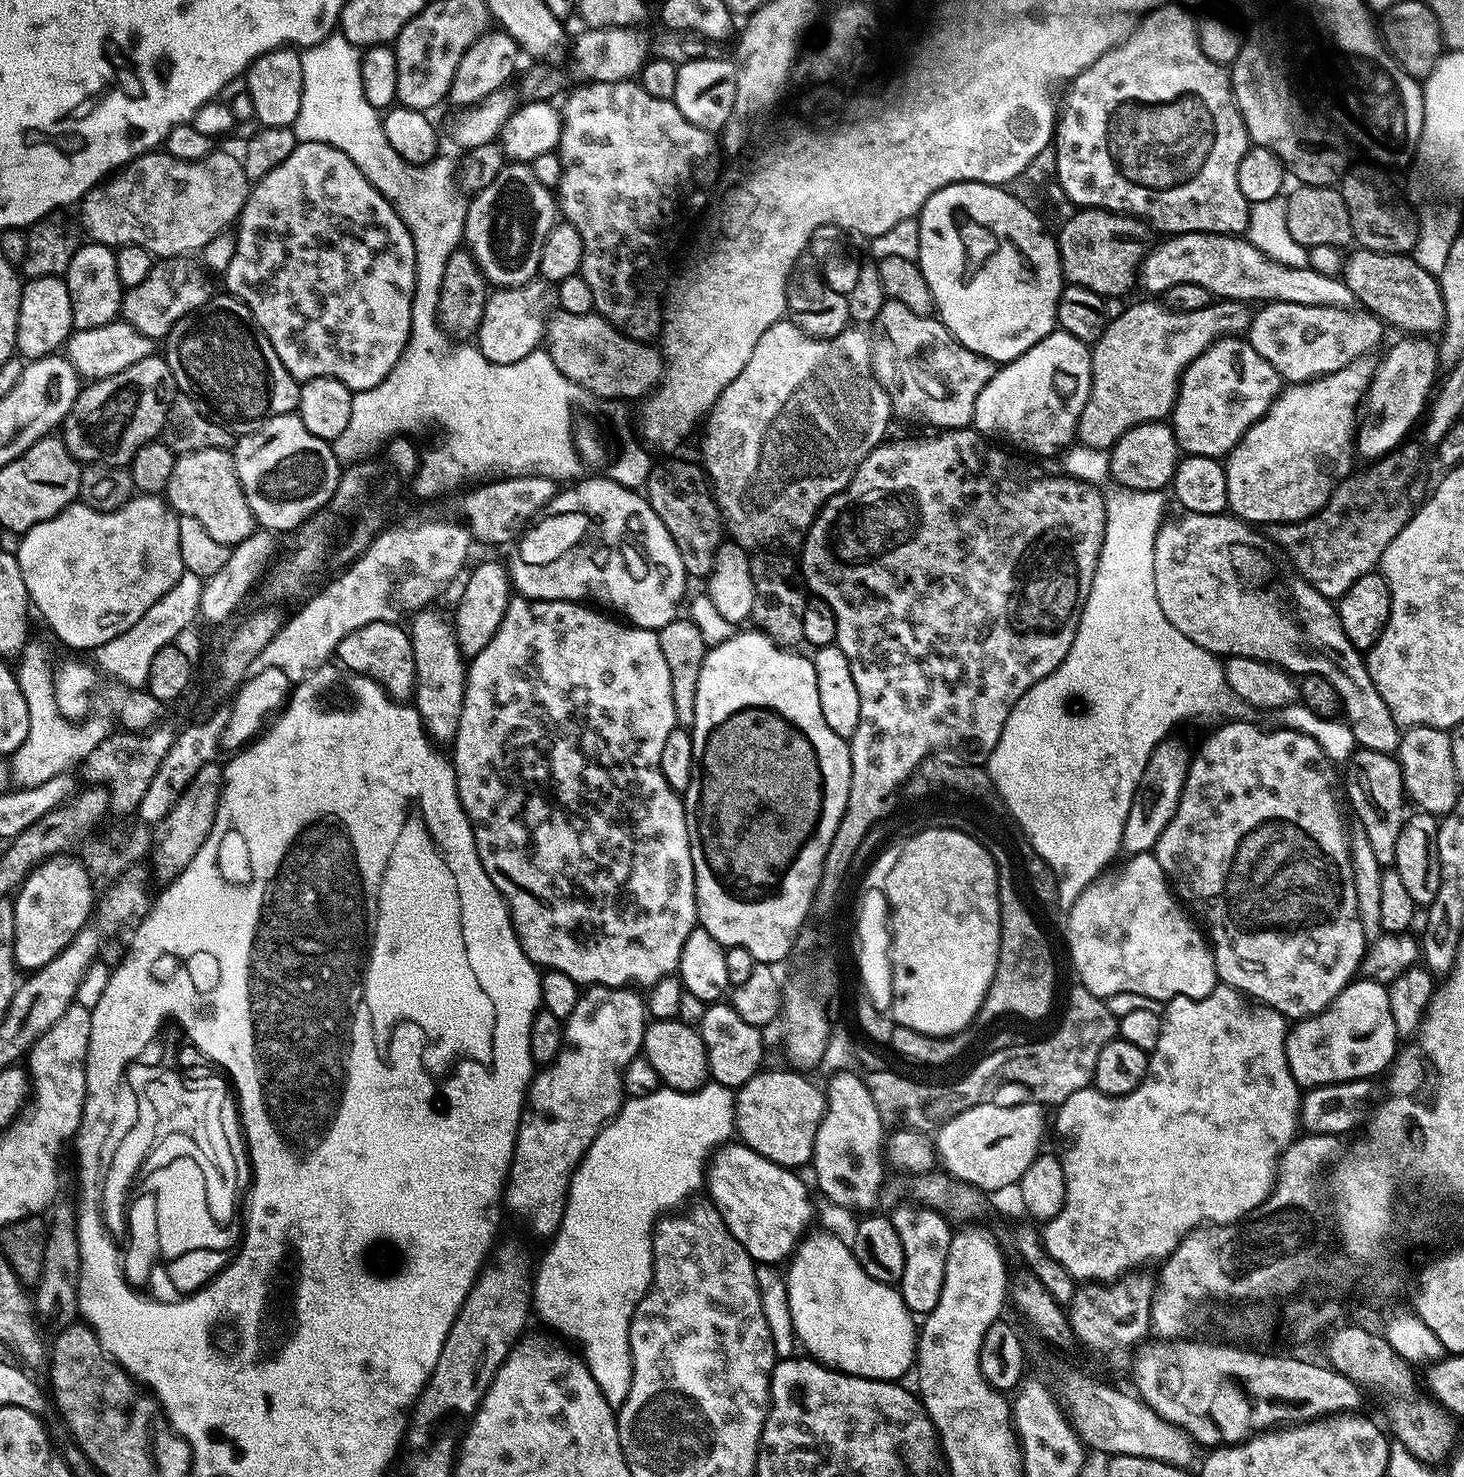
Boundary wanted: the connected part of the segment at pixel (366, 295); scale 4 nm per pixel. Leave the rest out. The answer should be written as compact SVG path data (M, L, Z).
M322 142L297 143L296 149L270 174L251 185L244 209L240 212L238 227L235 229L236 249L234 258L230 258L230 266L222 273L222 280L229 293L248 307L254 314L254 322L270 338L270 346L274 346L274 354L282 358L282 366L286 366L289 374L297 382L312 380L315 376L334 378L346 385L353 394L362 390L370 390L390 374L392 367L398 362L402 350L408 341L412 329L412 299L416 289L416 251L410 238L410 230L402 222L394 206L365 178L362 170L329 144Z

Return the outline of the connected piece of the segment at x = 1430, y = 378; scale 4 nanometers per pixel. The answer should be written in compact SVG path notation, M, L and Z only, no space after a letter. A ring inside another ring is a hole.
M1400 338L1396 345L1384 356L1381 364L1375 365L1372 381L1368 387L1366 397L1366 407L1362 412L1362 419L1358 424L1356 433L1356 452L1359 455L1374 456L1372 458L1381 458L1387 456L1399 448L1401 444L1409 439L1408 431L1421 419L1429 401L1430 395L1434 390L1436 372L1438 373L1438 348L1435 343L1432 344L1428 338Z

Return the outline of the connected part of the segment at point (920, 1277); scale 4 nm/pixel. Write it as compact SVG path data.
M910 1202L902 1208L890 1212L890 1219L894 1230L898 1230L898 1238L902 1238L902 1254L906 1254L906 1267L902 1270L899 1282L900 1293L906 1306L913 1314L927 1314L938 1306L938 1298L942 1298L942 1282L946 1278L946 1254L950 1254L950 1242L954 1235L954 1228L949 1221L944 1219L940 1212Z

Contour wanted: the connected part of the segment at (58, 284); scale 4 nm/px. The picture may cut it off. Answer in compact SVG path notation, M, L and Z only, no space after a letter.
M59 276L34 278L21 287L16 327L16 352L23 356L25 361L40 360L44 356L59 353L67 345L73 331L67 279Z

